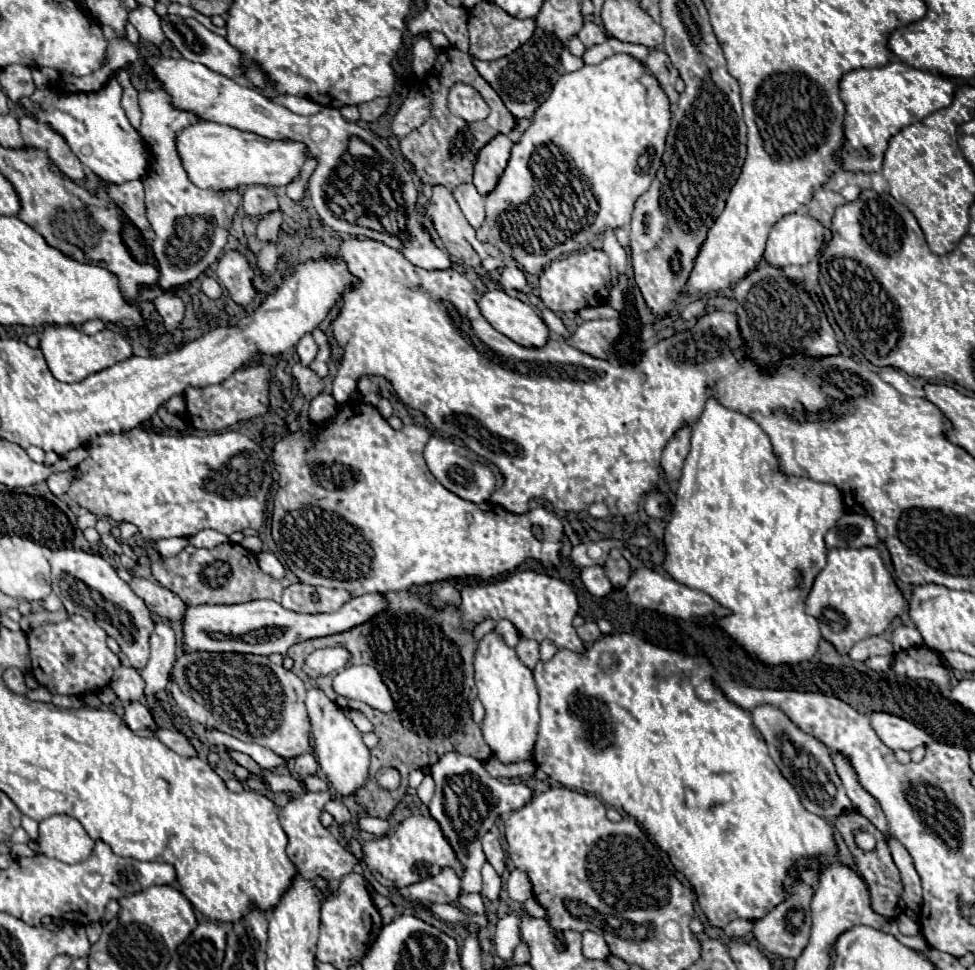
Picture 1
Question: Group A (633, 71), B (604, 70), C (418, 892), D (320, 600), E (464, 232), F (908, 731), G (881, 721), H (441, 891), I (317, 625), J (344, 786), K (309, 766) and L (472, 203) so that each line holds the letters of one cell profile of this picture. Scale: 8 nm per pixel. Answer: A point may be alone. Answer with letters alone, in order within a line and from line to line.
A B
C H
D
E
F G
I
J
K
L

